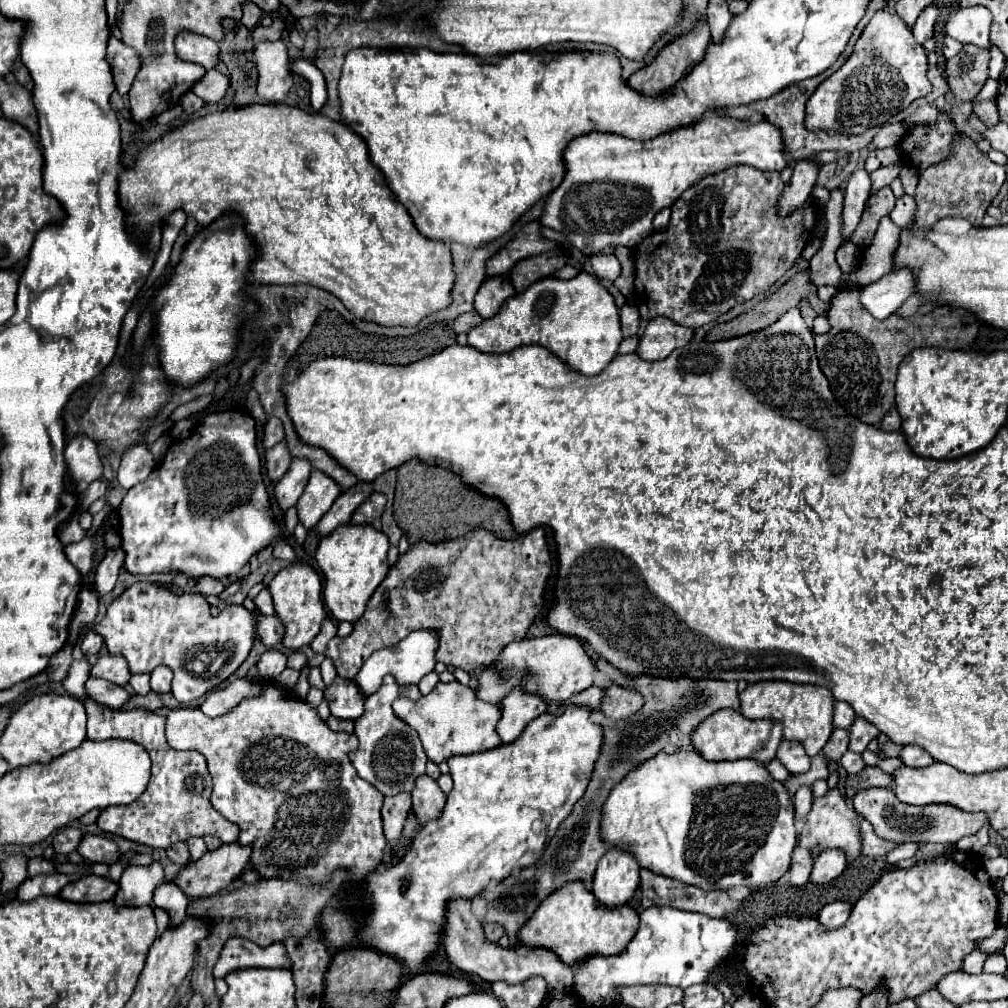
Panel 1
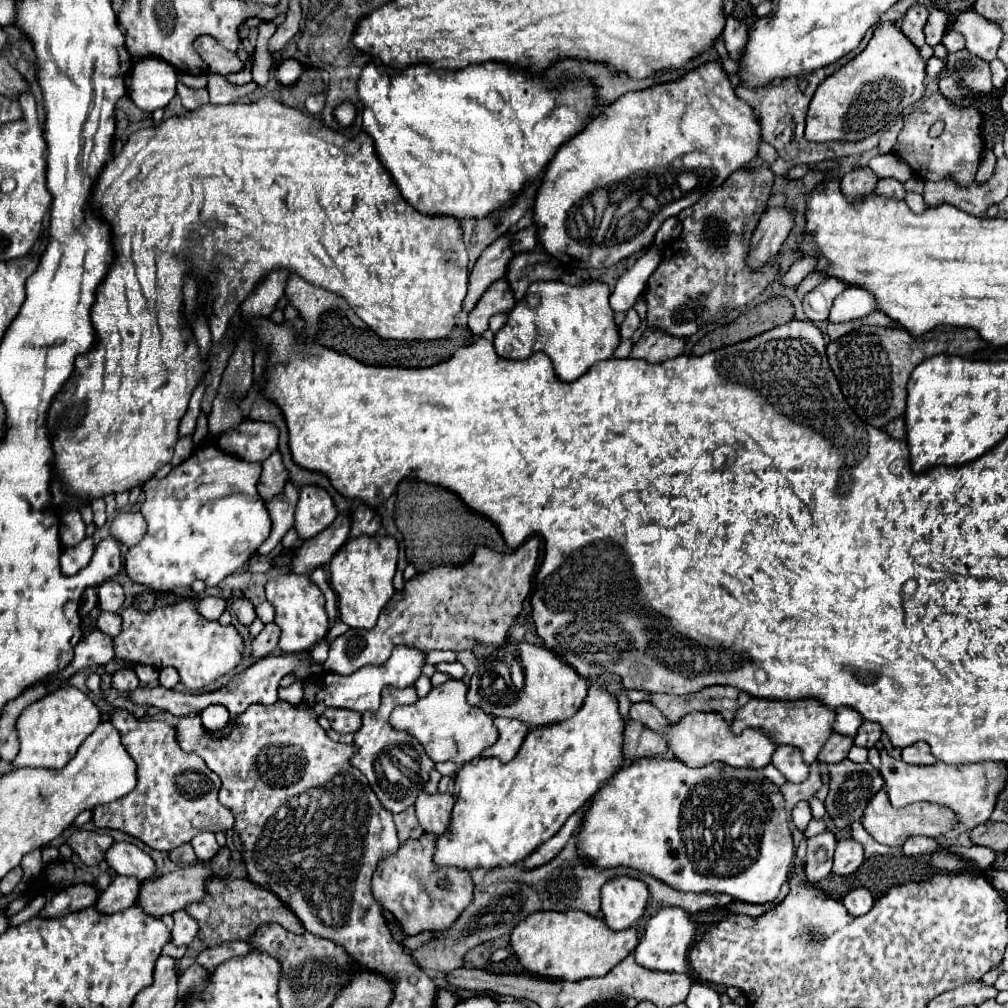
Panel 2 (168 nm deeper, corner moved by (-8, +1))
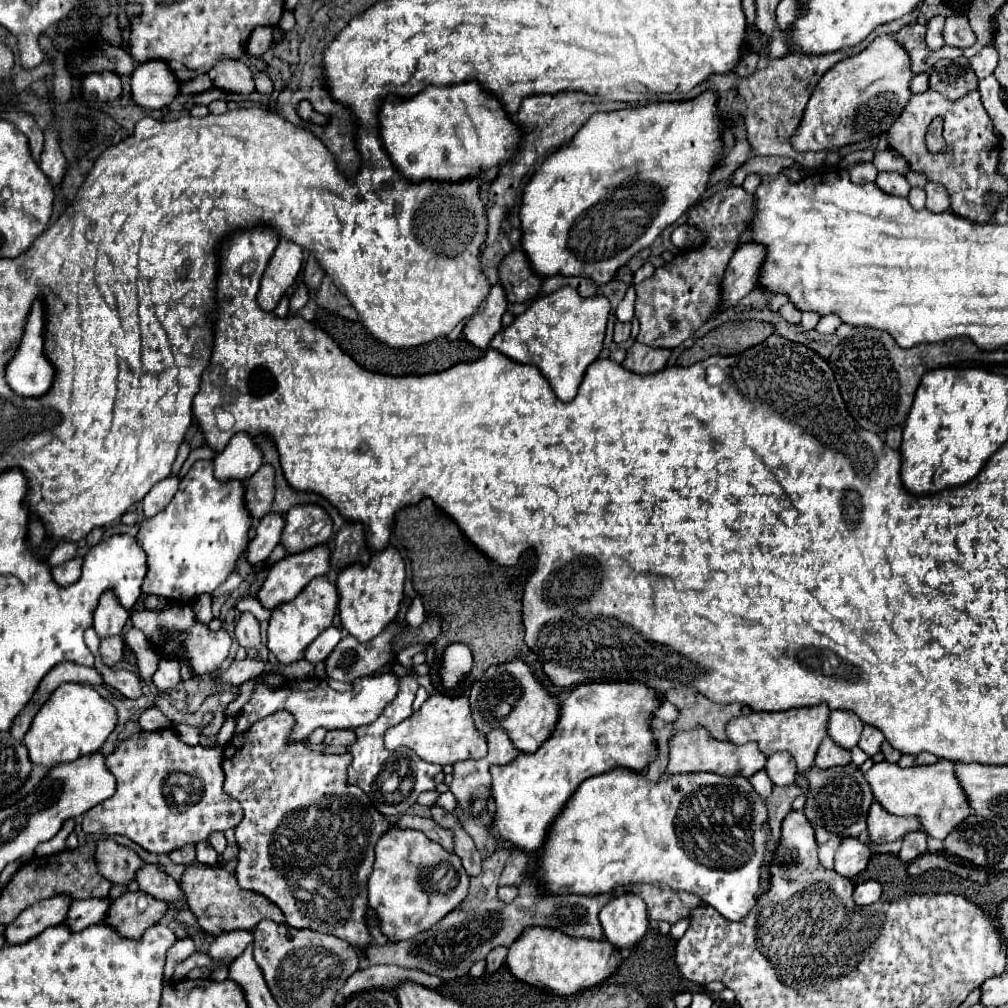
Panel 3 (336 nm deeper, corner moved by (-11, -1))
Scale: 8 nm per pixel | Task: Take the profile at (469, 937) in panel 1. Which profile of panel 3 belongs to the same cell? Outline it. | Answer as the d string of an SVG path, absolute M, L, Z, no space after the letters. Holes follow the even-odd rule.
M392 829L376 845L376 861L368 879L368 903L376 911L382 933L390 941L410 939L446 917L468 895L468 875L456 853L446 851L416 829Z

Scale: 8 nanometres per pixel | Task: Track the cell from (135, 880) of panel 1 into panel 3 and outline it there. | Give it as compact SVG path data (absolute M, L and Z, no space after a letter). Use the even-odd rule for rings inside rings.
M110 897L74 901L68 911L66 925L70 925L72 931L82 931L94 923L102 923L108 915L108 907L110 907Z

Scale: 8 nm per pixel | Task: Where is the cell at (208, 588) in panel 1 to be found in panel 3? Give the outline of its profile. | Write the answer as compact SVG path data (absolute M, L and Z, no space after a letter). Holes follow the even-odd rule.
M242 613L236 621L236 641L246 649L258 649L260 645L260 623L252 613Z

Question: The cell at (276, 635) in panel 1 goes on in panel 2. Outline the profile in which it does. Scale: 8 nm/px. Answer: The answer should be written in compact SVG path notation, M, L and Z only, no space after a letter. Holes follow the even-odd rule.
M267 623L265 629L253 639L251 657L253 659L267 657L271 651L277 649L277 641L279 641L279 627L275 623Z

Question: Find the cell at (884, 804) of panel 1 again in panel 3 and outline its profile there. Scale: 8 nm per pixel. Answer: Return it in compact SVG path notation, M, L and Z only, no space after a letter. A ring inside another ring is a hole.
M876 801L872 803L868 811L870 841L892 843L912 831L922 831L922 825L918 825L918 817L894 817L886 813L886 809L882 809Z

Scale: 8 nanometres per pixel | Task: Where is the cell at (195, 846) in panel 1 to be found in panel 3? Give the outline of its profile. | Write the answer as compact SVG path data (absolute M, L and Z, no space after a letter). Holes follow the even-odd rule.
M208 841L196 843L196 853L198 853L198 863L202 865L216 865L218 863L218 853Z

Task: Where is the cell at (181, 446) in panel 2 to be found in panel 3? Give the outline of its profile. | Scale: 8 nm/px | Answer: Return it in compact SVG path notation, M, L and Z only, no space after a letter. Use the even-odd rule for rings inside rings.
M170 475L164 481L160 481L158 485L154 485L150 489L150 493L144 497L144 507L142 507L144 517L152 517L158 511L162 511L172 501L174 493L178 491L178 485L180 485L178 475Z

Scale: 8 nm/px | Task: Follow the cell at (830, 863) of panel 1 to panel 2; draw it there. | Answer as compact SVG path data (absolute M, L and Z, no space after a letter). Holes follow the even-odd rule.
M853 839L837 841L833 873L851 875L851 873L855 873L859 869L861 863L863 863L863 847L857 841L853 841Z

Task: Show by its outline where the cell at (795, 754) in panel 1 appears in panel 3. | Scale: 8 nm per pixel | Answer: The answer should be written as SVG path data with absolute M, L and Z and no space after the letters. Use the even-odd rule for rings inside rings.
M786 751L772 753L768 757L768 763L764 769L768 771L772 783L776 783L776 785L792 785L798 775L798 769L794 765L794 757L790 757L790 753L786 753Z

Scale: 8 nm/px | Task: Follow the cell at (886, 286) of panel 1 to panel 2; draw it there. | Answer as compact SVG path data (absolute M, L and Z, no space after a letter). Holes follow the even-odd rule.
M847 287L833 301L833 307L831 307L831 313L829 313L829 323L859 319L859 317L865 317L873 311L877 311L877 307L875 307L875 301L871 299L871 295L867 295L867 291Z

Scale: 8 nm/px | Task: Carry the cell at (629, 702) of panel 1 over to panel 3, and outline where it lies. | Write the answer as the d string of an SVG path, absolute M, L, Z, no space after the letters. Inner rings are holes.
M702 725L692 731L674 731L672 737L668 739L668 747L670 747L670 761L668 761L666 775L712 771L712 773L722 773L728 777L738 775L738 773L744 777L752 777L756 771L764 769L764 765L766 765L766 755L754 743L734 745L730 741L718 741L718 739L710 737L706 733L706 729L702 729Z

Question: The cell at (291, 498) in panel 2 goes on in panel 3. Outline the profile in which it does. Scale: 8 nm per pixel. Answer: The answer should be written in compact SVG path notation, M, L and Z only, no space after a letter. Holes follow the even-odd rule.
M268 513L260 519L260 525L256 529L254 539L250 541L246 549L246 559L250 563L262 563L268 559L272 549L280 543L284 529L284 517L278 517L278 513Z

